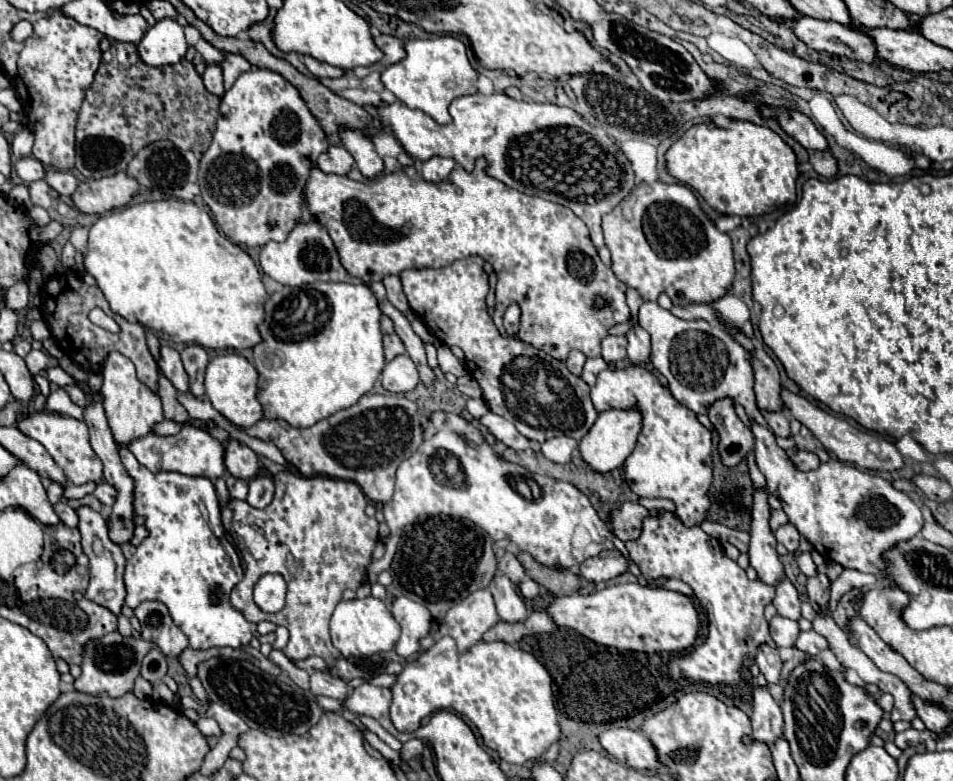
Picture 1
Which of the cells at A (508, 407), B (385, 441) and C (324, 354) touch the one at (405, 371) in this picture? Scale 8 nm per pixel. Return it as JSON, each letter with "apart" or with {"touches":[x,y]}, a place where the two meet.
{"A":"apart","B":{"touches":[395,393]},"C":{"touches":[381,370]}}

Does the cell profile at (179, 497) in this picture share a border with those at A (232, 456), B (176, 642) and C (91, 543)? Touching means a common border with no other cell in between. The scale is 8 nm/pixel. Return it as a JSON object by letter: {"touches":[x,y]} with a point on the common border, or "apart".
{"A":"apart","B":{"touches":[170,616]},"C":{"touches":[124,581]}}

